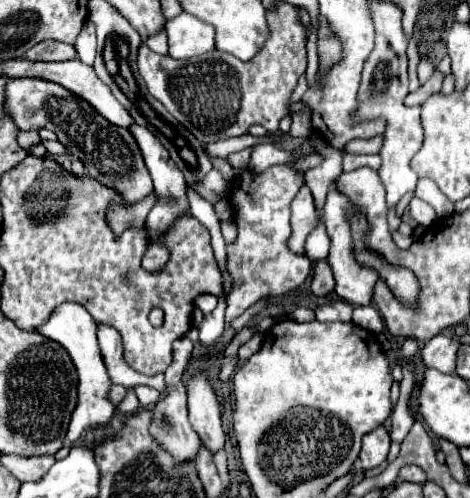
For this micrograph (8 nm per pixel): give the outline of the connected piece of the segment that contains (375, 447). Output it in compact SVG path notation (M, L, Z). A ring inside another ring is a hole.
M383 426L369 432L363 438L363 448L361 448L361 454L359 454L361 468L369 470L369 468L383 464L387 460L387 454L389 454L389 444L391 444L391 438L389 438L389 434Z

